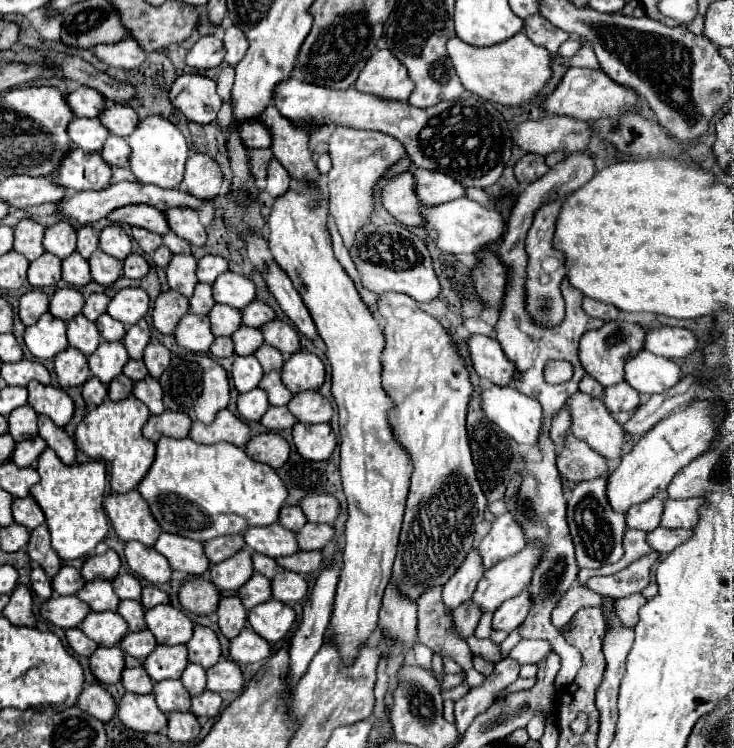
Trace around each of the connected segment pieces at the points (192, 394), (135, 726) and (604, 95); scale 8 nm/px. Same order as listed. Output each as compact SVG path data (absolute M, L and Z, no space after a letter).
M184 354L172 356L170 366L160 376L160 384L164 388L164 404L174 412L186 412L192 420L210 424L220 410L228 406L230 400L230 384L226 370L210 356L202 354Z
M126 692L118 702L116 716L136 732L160 732L168 724L168 716L156 706L152 694L140 696Z
M568 68L562 80L558 82L558 86L552 90L552 94L548 94L546 100L542 102L542 110L546 114L570 116L574 120L584 120L584 122L594 118L604 118L604 116L616 118L632 108L640 108L640 104L638 104L638 96L630 88L624 88L614 80L610 80L604 72L590 70L590 68Z

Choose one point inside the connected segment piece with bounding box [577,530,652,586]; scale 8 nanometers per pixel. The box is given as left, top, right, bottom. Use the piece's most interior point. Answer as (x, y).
(635, 546)

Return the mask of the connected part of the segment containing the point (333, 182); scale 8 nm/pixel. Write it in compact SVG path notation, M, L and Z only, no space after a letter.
M336 128L330 136L330 158L332 170L328 172L328 192L330 192L330 214L336 220L338 232L344 238L344 244L350 248L354 244L356 230L370 220L372 212L372 190L394 162L398 162L406 150L402 144L382 132L354 130L354 128Z

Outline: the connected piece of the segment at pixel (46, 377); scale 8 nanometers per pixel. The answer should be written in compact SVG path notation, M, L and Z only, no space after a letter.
M20 360L14 364L2 364L2 380L8 386L28 386L30 380L50 384L50 372L36 360Z

